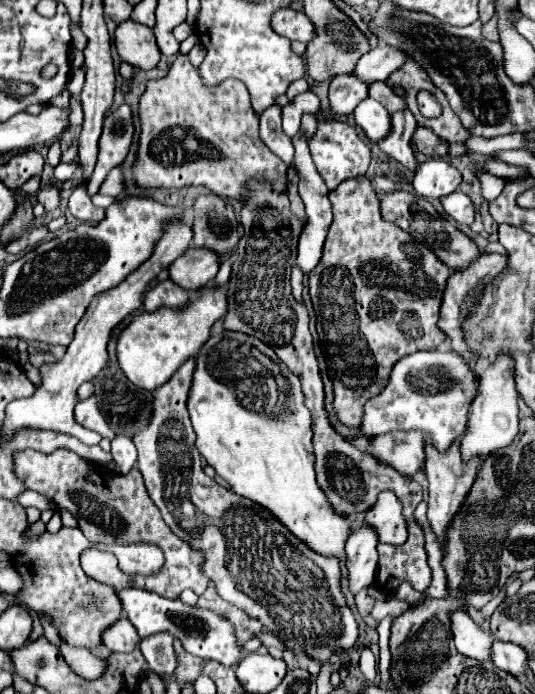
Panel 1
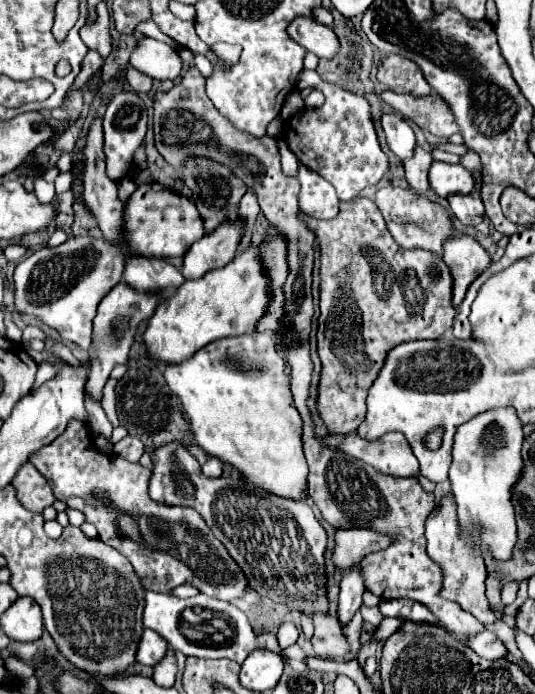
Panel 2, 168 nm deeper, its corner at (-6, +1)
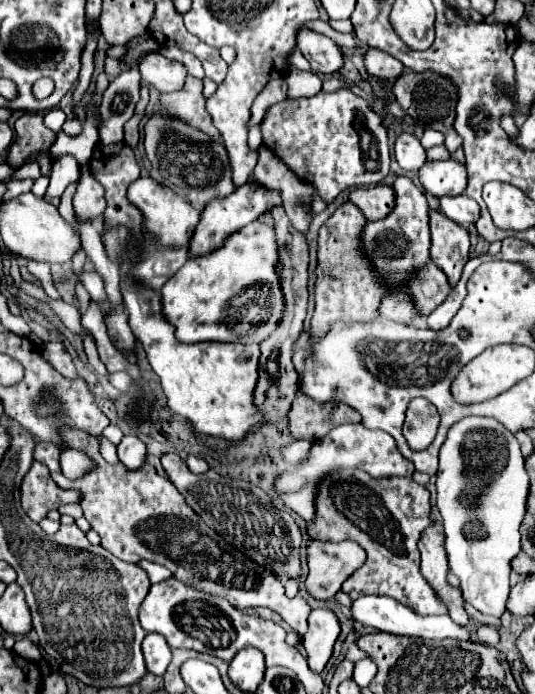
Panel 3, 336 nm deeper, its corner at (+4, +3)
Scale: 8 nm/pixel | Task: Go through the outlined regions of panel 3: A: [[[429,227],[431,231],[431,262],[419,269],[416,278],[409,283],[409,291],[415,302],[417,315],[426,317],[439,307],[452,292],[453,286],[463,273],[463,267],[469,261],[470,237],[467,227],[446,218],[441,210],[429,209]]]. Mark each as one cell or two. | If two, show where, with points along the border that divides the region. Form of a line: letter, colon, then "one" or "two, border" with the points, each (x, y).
A: two, border (431, 262), (444, 273), (446, 280), (452, 286)

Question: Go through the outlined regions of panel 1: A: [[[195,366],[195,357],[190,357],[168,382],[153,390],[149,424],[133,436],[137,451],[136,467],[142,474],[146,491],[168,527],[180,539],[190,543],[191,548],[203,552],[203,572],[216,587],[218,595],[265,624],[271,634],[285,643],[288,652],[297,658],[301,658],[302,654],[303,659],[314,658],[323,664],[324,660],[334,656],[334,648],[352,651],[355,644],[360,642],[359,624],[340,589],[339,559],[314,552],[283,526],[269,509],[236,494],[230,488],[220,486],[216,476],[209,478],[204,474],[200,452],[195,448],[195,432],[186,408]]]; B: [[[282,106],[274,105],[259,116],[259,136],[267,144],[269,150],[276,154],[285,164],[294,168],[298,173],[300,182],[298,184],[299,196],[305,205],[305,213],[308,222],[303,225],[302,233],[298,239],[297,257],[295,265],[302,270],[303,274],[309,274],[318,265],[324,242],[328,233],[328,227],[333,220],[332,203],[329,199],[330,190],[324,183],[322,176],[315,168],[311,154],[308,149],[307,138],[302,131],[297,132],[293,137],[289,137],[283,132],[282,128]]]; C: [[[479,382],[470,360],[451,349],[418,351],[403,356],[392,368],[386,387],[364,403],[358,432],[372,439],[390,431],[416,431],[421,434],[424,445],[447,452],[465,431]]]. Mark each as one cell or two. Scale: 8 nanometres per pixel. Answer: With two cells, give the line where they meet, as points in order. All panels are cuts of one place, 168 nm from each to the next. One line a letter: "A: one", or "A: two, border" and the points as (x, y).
A: one
B: two, border (291, 137), (294, 149), (290, 163), (291, 166)
C: one

